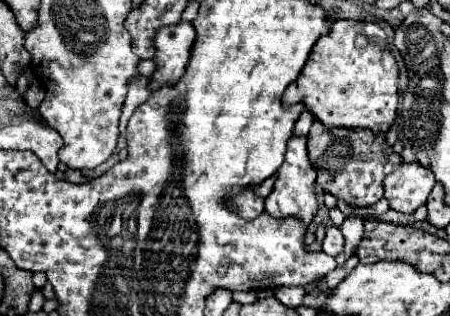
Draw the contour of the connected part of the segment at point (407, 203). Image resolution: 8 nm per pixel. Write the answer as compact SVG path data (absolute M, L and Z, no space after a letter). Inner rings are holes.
M400 163L396 171L384 177L384 197L388 199L390 209L412 213L426 203L434 183L434 175L430 175L428 169L422 169L422 165Z

